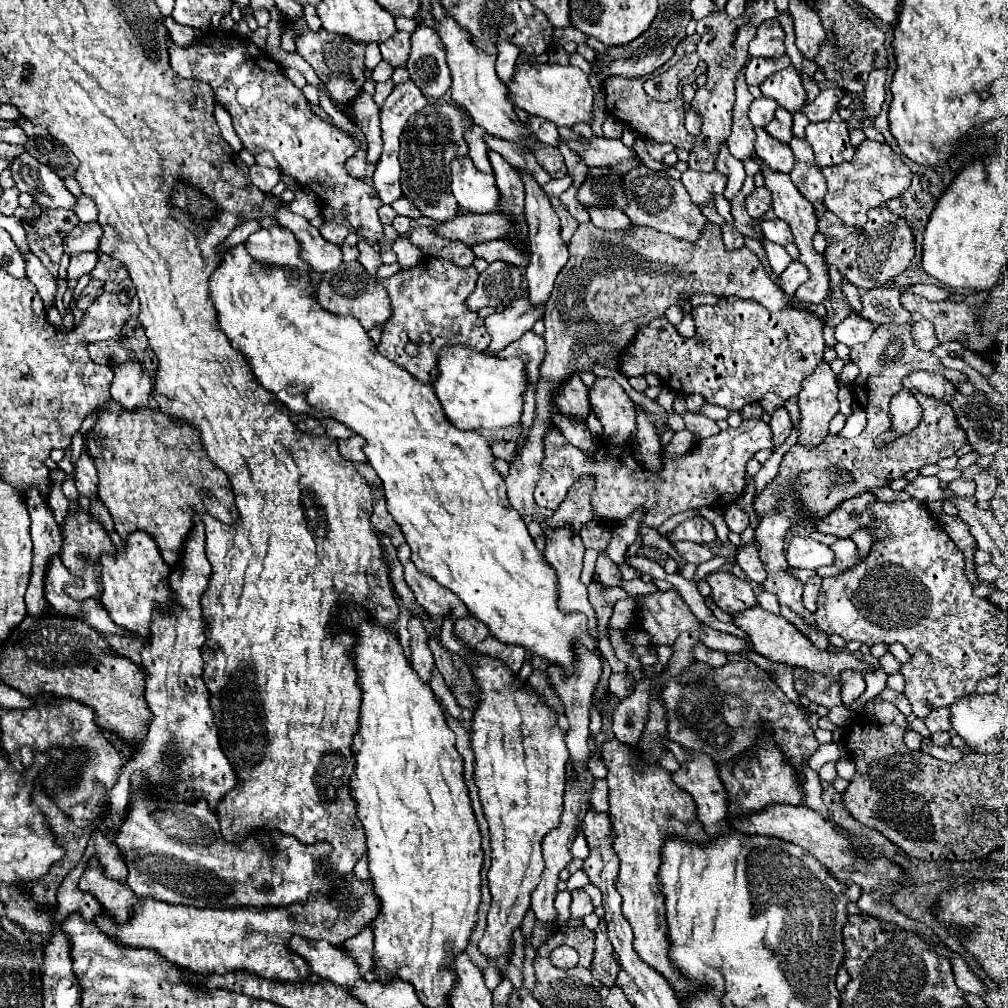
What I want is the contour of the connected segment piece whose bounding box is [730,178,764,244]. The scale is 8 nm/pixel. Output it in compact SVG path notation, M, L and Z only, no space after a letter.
M746 178L746 182L744 182L744 186L742 186L742 190L738 192L738 196L734 196L732 200L730 200L730 206L732 206L732 216L734 216L734 226L744 234L744 236L748 236L748 238L754 238L754 240L758 240L760 244L764 244L764 240L762 240L762 236L754 230L754 226L752 226L752 218L746 214L746 210L744 210L744 200L746 200L746 196L750 196L750 192L754 190L756 186L754 186L754 180L752 178Z

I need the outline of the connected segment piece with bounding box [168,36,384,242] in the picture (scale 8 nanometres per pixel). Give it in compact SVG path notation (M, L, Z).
M234 36L224 40L202 38L202 42L188 48L168 42L168 48L170 64L178 76L210 84L216 102L230 112L234 130L246 150L254 156L264 150L272 152L284 174L318 194L324 204L324 220L346 220L368 242L384 238L378 218L378 208L382 206L378 192L362 180L352 178L344 168L344 162L358 150L358 142L348 132L316 116L302 90L284 76L278 64L268 60L250 40Z

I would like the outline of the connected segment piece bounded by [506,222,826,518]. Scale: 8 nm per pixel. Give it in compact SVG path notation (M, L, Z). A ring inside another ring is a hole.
M708 222L702 236L696 242L680 240L670 234L658 232L648 226L632 226L624 232L606 232L594 228L594 224L580 224L568 242L570 258L556 278L554 292L546 302L544 312L544 340L546 356L540 366L540 380L536 392L536 420L528 432L528 440L518 458L510 464L506 478L510 506L522 516L552 516L553 510L540 508L532 494L540 476L542 438L548 432L550 414L558 412L552 396L566 376L574 372L590 372L596 362L614 368L632 342L640 324L648 324L654 318L662 318L670 304L676 304L680 296L688 298L698 292L710 292L716 296L738 296L754 300L770 312L780 312L792 304L812 308L820 316L826 316L822 304L814 306L800 302L794 296L786 296L768 278L762 262L748 248L726 250L722 244L722 230L718 224ZM732 274L732 280L728 278Z

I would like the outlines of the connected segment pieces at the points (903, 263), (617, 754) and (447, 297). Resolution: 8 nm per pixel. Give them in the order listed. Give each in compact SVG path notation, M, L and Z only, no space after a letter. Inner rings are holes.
M886 206L872 208L864 226L846 226L832 212L824 212L818 220L818 232L826 238L828 246L824 252L826 264L832 264L842 276L862 290L884 286L890 278L898 276L910 266L914 258L914 236L906 220L890 212Z
M608 740L602 744L602 758L608 766L608 788L610 788L610 822L612 822L612 848L620 858L620 870L616 878L616 890L622 896L622 914L630 922L634 932L634 950L636 954L658 970L672 990L680 996L686 996L690 982L670 964L668 958L668 936L666 936L666 916L664 916L664 896L658 888L658 866L660 850L666 836L686 836L694 842L706 842L708 834L704 832L702 822L696 818L696 804L692 796L678 788L662 766L644 758L644 752L618 740Z
M422 260L410 270L400 270L398 274L380 280L388 290L392 304L392 316L384 324L382 340L378 352L388 360L400 364L404 370L414 374L414 378L430 384L434 376L434 360L446 344L468 344L476 352L486 352L490 344L490 334L484 326L484 318L466 306L466 298L474 292L478 272L474 266L458 268L446 260ZM414 342L418 346L418 356L406 352L406 344Z

